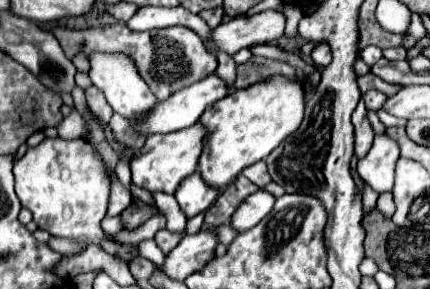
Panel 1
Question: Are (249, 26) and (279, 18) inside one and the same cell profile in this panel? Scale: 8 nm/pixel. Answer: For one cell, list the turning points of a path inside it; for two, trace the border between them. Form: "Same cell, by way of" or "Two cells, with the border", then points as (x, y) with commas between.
Same cell, by way of (264, 20)

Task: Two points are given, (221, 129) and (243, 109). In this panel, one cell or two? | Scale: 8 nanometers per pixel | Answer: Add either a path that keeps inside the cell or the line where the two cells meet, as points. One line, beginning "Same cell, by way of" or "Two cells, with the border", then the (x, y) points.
Same cell, by way of (238, 120)

